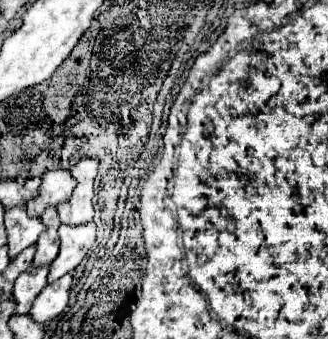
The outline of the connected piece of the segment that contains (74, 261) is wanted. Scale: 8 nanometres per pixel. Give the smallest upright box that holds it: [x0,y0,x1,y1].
[48,223,96,283]

